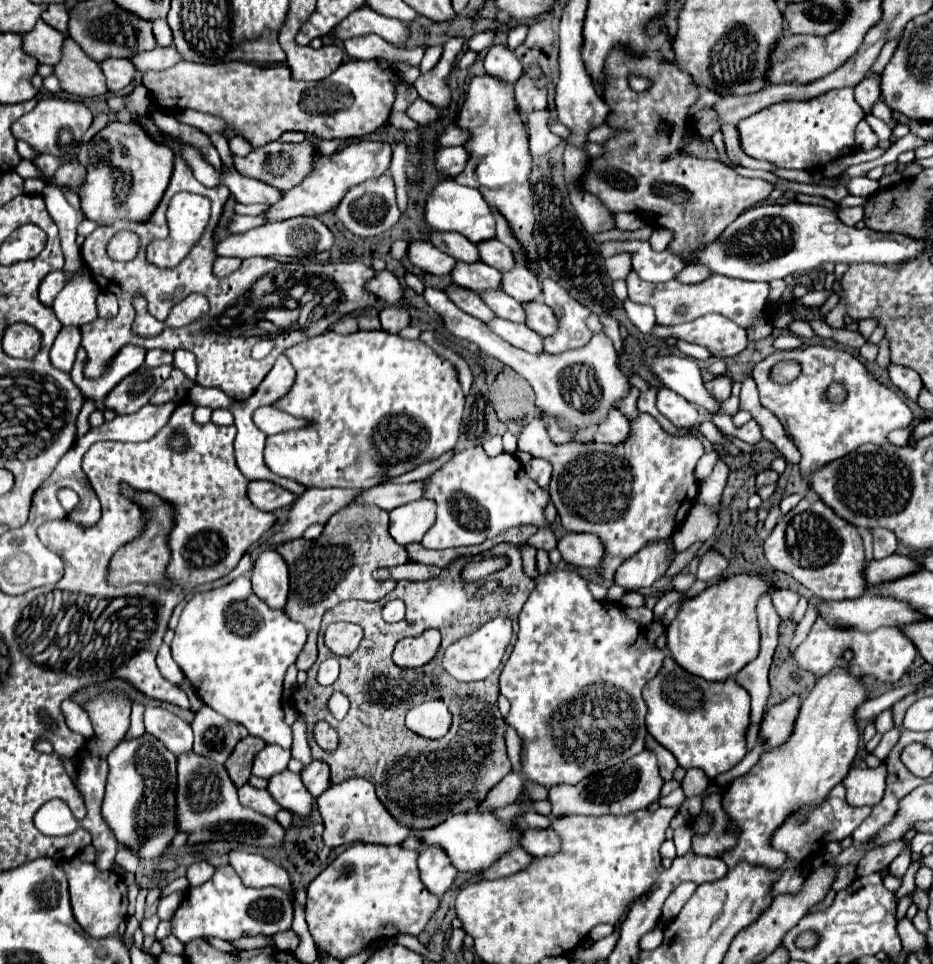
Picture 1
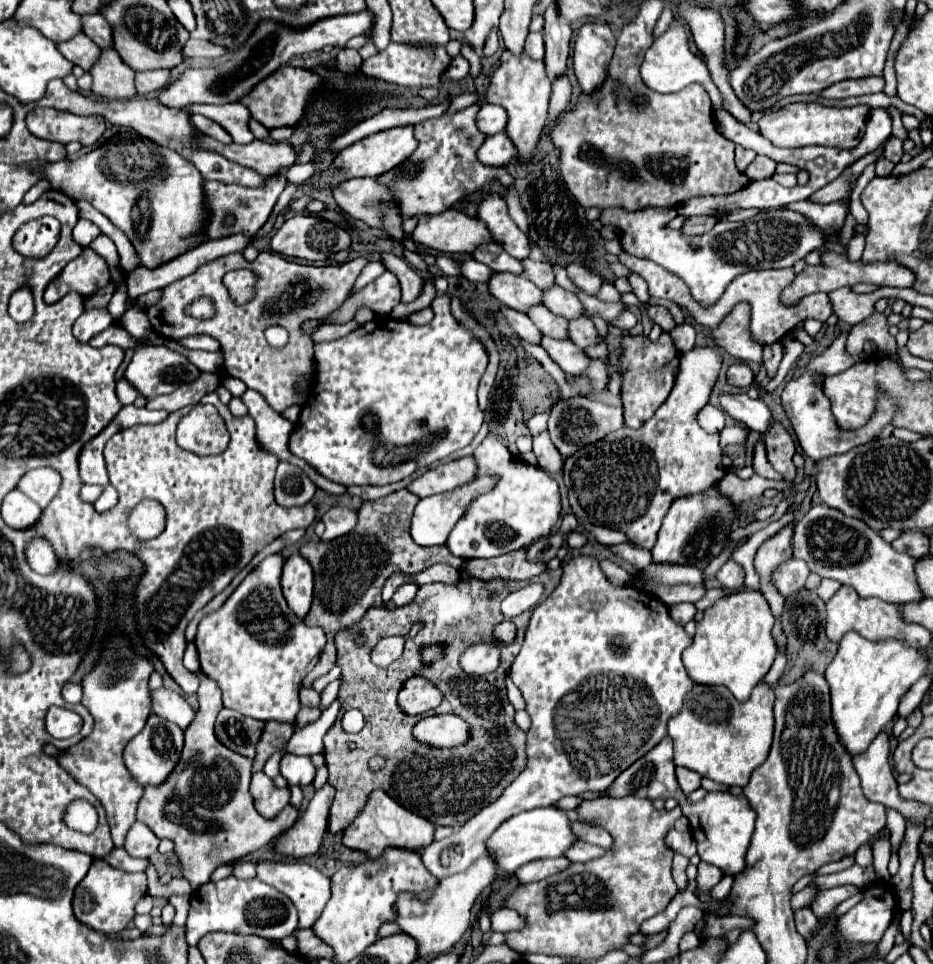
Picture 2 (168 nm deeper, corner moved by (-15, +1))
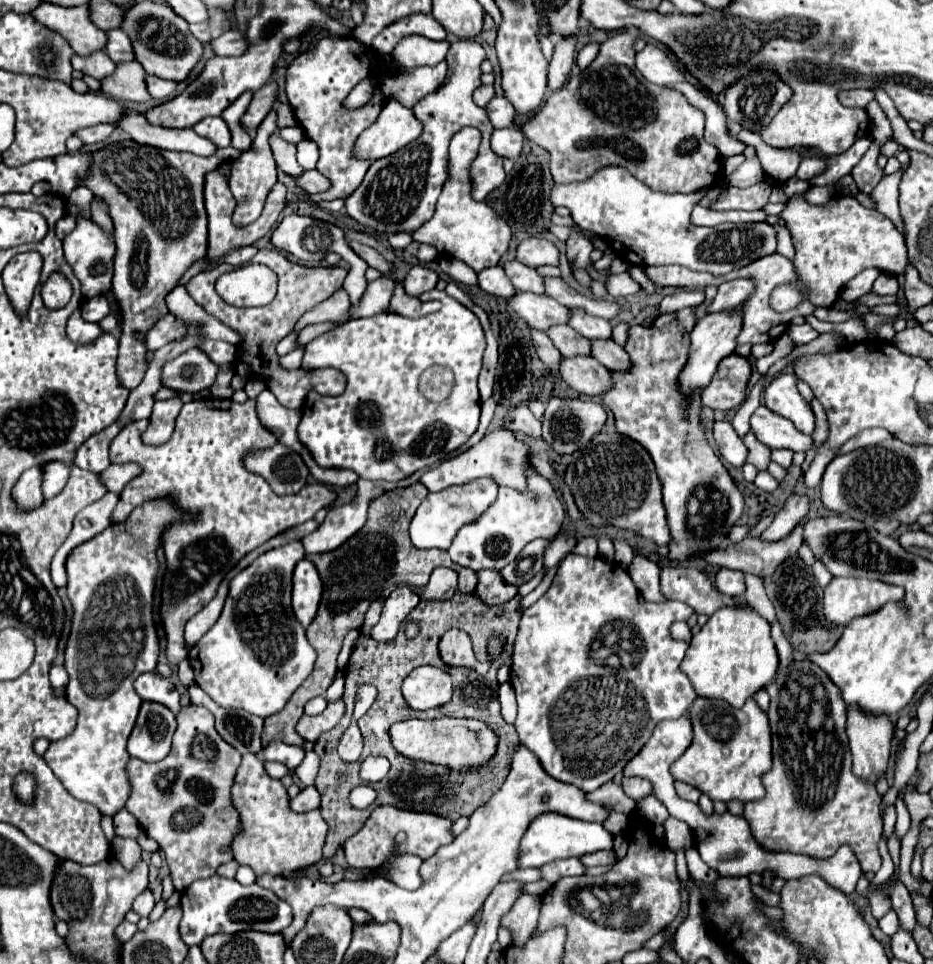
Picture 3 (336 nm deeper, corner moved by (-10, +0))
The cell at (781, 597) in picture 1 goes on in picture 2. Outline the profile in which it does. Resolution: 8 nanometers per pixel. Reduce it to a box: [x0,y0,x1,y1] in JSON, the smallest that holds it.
[771,559,809,597]

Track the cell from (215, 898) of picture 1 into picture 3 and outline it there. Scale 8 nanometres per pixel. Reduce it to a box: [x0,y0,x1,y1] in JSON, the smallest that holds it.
[180,874,292,946]

